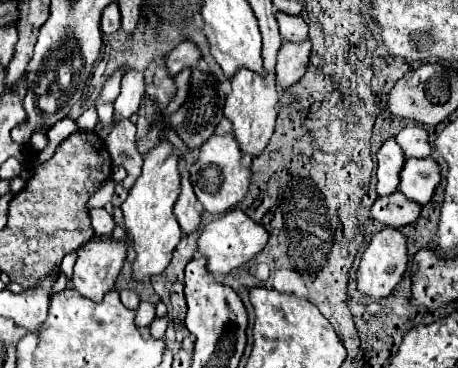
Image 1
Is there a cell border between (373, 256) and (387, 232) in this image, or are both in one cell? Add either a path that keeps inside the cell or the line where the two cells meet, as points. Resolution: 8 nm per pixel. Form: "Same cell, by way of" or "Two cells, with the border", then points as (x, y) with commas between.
Same cell, by way of (377, 244)

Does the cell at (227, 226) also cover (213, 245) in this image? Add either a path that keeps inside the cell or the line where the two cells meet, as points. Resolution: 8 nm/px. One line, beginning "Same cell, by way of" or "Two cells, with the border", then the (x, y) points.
Same cell, by way of (227, 239)

